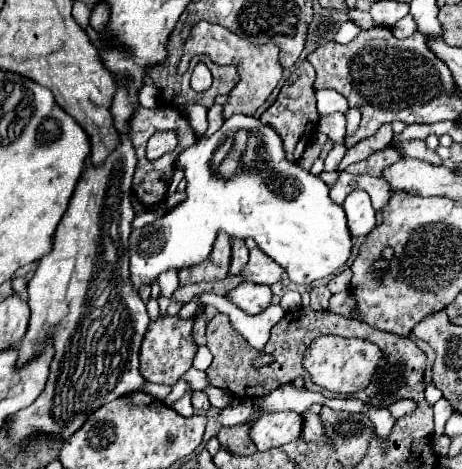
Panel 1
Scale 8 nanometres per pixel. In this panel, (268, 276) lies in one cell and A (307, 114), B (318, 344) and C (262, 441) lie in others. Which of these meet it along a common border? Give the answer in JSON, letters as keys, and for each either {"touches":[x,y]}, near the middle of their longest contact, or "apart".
{"A":"apart","B":"apart","C":"apart"}

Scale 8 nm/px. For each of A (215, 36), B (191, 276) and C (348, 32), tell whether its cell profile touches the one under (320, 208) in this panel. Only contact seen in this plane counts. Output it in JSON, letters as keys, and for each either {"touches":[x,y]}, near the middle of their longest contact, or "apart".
{"A":{"touches":[239,113]},"B":{"touches":[210,252]},"C":"apart"}

